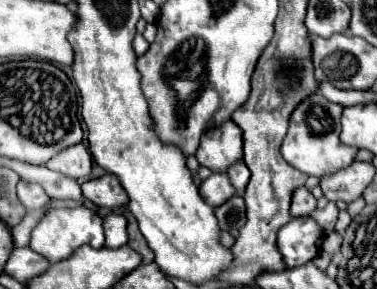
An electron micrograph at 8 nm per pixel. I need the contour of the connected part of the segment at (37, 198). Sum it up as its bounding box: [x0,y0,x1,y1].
[18,180,50,210]

